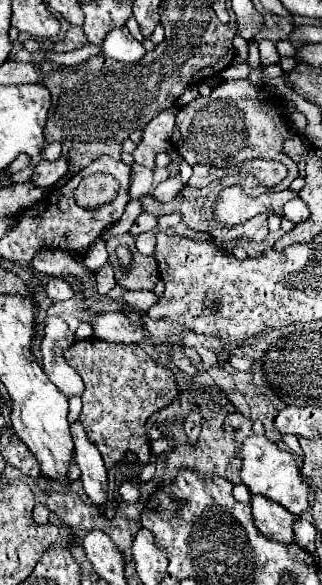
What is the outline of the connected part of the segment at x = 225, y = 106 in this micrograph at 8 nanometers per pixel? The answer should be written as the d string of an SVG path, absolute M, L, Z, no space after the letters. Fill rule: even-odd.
M227 80L213 88L211 96L195 98L191 104L183 106L177 114L175 136L177 144L175 150L189 162L189 164L213 164L213 166L227 166L239 164L248 159L265 158L277 160L287 168L287 177L277 186L274 192L289 188L297 176L297 164L291 162L283 152L283 140L293 138L293 130L287 118L275 112L277 102L271 102L271 96L265 90L255 90L247 80ZM225 148L239 148L237 152L225 152Z

